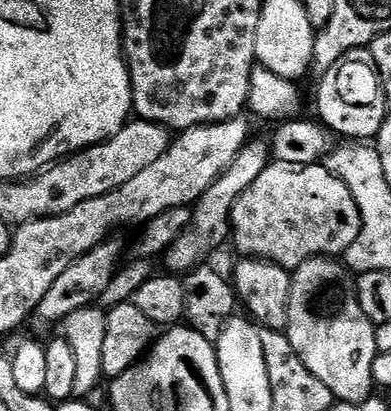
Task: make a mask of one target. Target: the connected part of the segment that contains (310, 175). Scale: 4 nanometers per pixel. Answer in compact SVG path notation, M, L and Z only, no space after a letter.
M272 162L241 193L235 202L231 214L231 230L233 247L240 256L252 259L265 259L268 263L276 263L279 267L294 269L305 261L320 257L339 257L347 252L349 245L357 241L357 233L361 229L361 213L353 193L335 176L326 165L314 163L308 167L289 169L286 163Z

